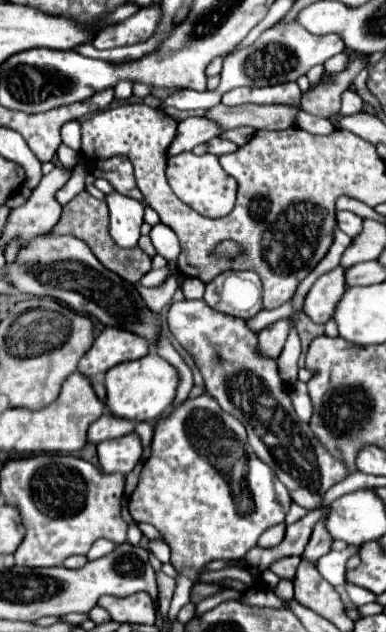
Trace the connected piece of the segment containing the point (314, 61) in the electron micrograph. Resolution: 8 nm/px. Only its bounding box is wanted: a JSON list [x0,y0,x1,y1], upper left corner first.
[164,24,344,110]

